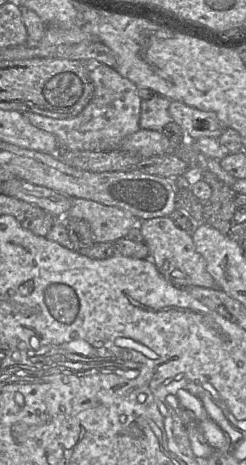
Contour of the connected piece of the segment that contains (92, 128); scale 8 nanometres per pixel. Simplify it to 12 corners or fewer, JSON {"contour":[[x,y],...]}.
{"contour":[[87,62],[94,95],[75,117],[21,112],[61,151],[113,151],[140,129],[137,86]]}

